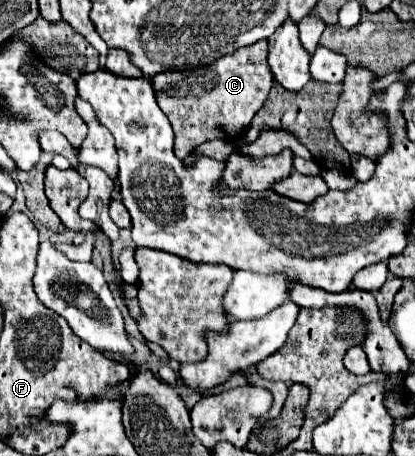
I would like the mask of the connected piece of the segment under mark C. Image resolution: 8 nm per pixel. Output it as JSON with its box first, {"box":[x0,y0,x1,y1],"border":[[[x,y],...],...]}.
{"box":[151,40,273,158],"border":[[[261,40],[259,44],[251,44],[247,48],[239,48],[239,52],[227,54],[203,68],[155,74],[151,78],[151,84],[153,84],[153,92],[155,92],[159,108],[167,114],[167,118],[175,130],[175,154],[179,158],[185,158],[189,154],[189,150],[193,150],[195,146],[199,146],[207,140],[221,138],[227,142],[235,142],[235,138],[239,138],[249,128],[253,116],[263,108],[263,104],[269,96],[269,90],[273,86],[271,70],[267,68],[267,40]]]}

